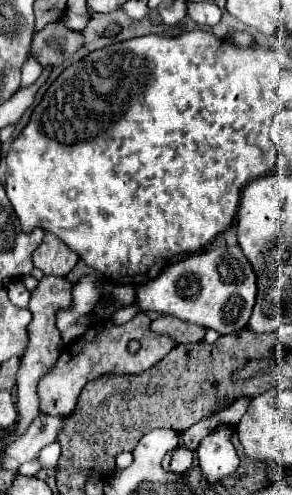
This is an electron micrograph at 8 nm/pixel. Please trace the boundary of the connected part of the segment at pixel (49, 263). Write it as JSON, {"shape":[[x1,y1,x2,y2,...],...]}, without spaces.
{"shape":[[46,234,38,250,34,252,34,266,46,276,66,276,78,262,78,254,70,250,58,236]]}

